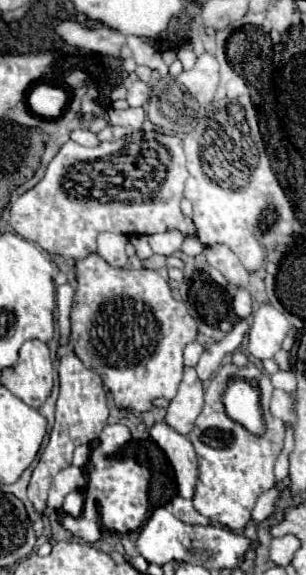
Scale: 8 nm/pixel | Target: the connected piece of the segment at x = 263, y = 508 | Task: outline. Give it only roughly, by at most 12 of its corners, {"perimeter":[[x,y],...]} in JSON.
{"perimeter":[[289,477],[275,483],[257,499],[253,521],[259,523],[271,515],[281,489],[289,487]]}

